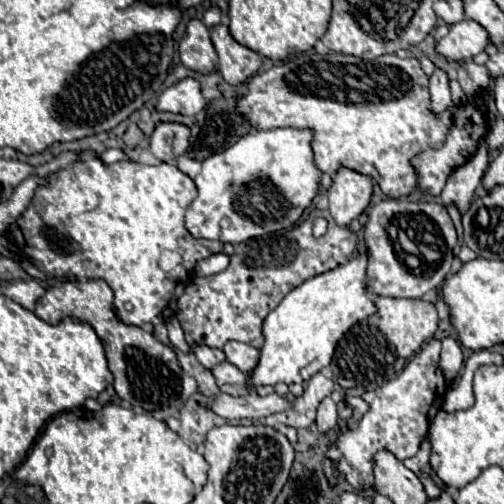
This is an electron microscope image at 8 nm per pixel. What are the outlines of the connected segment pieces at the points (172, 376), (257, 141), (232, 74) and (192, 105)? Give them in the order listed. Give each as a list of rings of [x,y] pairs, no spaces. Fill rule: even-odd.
[[[87,280],[87,282],[65,282],[59,288],[49,288],[37,302],[35,314],[49,322],[57,324],[63,318],[79,318],[89,322],[97,332],[99,340],[105,346],[105,356],[109,370],[113,374],[113,386],[121,400],[143,410],[169,408],[181,394],[181,366],[173,348],[161,344],[153,334],[145,332],[139,326],[125,326],[113,308],[113,290],[105,280]]]
[[[277,128],[277,130],[253,130],[239,138],[237,144],[233,144],[229,150],[223,150],[219,154],[213,154],[203,160],[201,172],[195,178],[195,186],[199,190],[197,198],[191,202],[185,214],[185,228],[193,238],[207,238],[207,240],[219,240],[229,244],[239,244],[255,236],[263,236],[278,231],[279,228],[294,226],[302,216],[305,208],[311,204],[311,200],[319,192],[319,176],[321,172],[313,164],[313,150],[311,150],[311,132],[309,130],[295,130],[295,128]],[[253,180],[267,180],[273,184],[273,188],[279,192],[279,204],[284,210],[280,220],[263,218],[259,224],[255,224],[251,218],[243,216],[239,206],[235,204],[237,198],[247,190],[247,184]]]
[[[217,24],[209,28],[213,46],[219,56],[217,70],[229,84],[241,84],[245,82],[253,72],[261,66],[261,56],[247,46],[239,44],[231,34],[229,28],[223,24]]]
[[[183,78],[161,92],[157,110],[175,114],[197,114],[205,108],[205,104],[207,102],[201,94],[201,84],[195,78]]]

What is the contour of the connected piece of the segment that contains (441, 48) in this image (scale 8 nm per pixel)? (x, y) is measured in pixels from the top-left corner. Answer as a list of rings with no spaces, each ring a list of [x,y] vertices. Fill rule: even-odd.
[[[461,20],[449,28],[449,34],[437,40],[437,54],[441,54],[447,62],[461,62],[477,56],[489,44],[489,36],[477,22]]]

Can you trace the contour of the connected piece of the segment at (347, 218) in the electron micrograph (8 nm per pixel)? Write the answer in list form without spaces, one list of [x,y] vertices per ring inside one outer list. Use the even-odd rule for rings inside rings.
[[[339,168],[329,188],[329,212],[339,226],[355,220],[371,202],[371,178],[351,168]]]

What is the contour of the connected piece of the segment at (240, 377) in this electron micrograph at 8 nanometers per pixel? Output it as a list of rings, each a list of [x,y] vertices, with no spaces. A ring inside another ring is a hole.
[[[221,362],[221,364],[213,366],[211,372],[213,372],[215,380],[217,380],[219,390],[225,392],[225,394],[229,394],[229,396],[243,396],[243,394],[253,392],[253,390],[249,390],[249,388],[245,386],[247,374],[241,372],[241,370],[237,370],[237,368],[235,368],[233,364],[229,364],[229,362]]]

